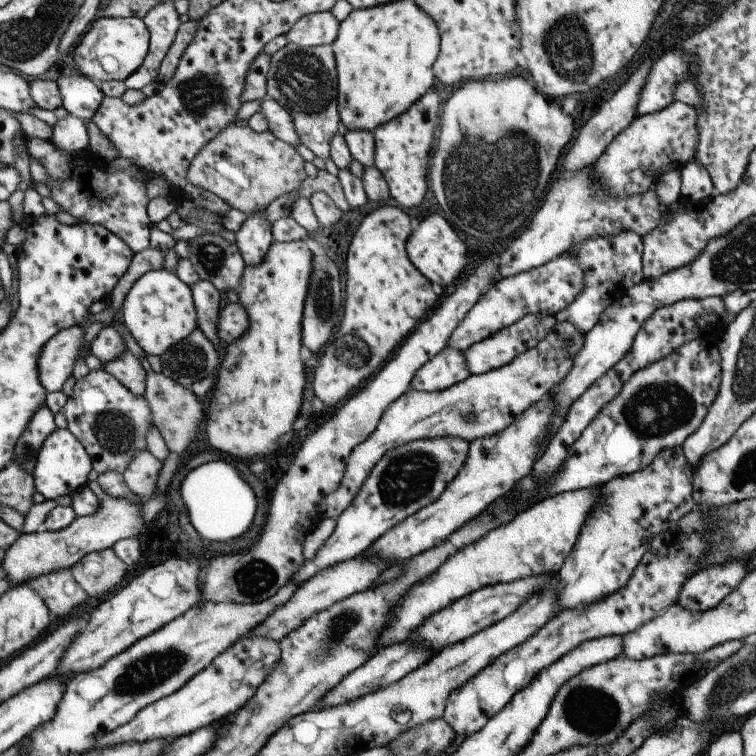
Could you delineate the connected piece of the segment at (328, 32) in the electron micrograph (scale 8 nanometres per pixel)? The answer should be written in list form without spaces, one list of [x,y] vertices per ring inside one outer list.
[[[329,11],[305,15],[286,32],[288,42],[300,47],[316,47],[335,40],[340,22]]]

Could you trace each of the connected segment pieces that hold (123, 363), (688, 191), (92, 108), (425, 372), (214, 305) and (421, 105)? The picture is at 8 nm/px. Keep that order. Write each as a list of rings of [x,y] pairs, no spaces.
[[[127,350],[118,359],[101,365],[101,369],[114,376],[132,395],[144,395],[146,373],[139,359]]]
[[[691,160],[680,168],[680,194],[689,200],[701,201],[709,198],[712,189],[707,172]]]
[[[79,73],[58,78],[56,85],[62,107],[68,114],[76,116],[84,122],[91,121],[104,97],[99,86]]]
[[[445,346],[414,372],[410,386],[414,391],[432,393],[457,384],[469,375],[463,353]]]
[[[198,280],[189,288],[196,312],[197,327],[207,340],[214,338],[216,342],[218,340],[216,330],[220,311],[220,292],[210,282],[201,280]]]
[[[427,91],[405,112],[372,130],[374,167],[385,179],[390,197],[399,204],[399,207],[415,208],[423,202],[423,196],[429,192],[426,180],[428,158],[431,156],[433,128],[438,125],[441,109],[439,96],[435,92]]]

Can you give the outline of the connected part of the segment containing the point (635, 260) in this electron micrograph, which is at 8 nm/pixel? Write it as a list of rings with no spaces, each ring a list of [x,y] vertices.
[[[621,231],[612,235],[593,235],[574,244],[567,254],[576,260],[582,272],[583,286],[575,298],[553,315],[553,322],[570,322],[582,333],[589,332],[599,315],[620,298],[625,290],[639,284],[642,275],[642,237],[633,231]]]

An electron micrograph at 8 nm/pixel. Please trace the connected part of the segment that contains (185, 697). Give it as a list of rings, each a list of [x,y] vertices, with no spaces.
[[[263,636],[238,639],[227,651],[214,658],[205,668],[194,674],[181,688],[165,698],[143,707],[124,725],[119,725],[95,741],[89,750],[112,747],[113,744],[153,739],[173,739],[191,731],[213,725],[215,720],[226,718],[244,706],[257,686],[265,680],[280,657],[278,642]]]

